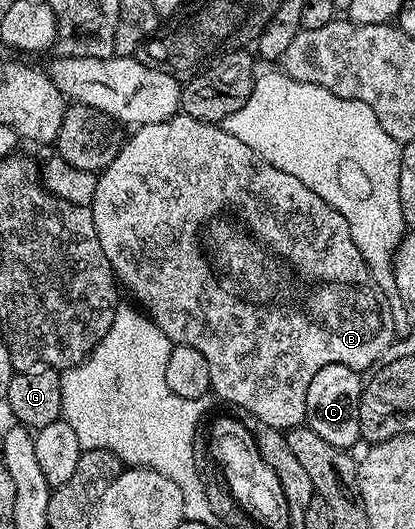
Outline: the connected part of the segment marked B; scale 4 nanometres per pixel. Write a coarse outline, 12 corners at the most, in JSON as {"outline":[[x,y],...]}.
{"outline":[[219,124],[139,126],[117,282],[281,431],[392,314],[346,219]]}

